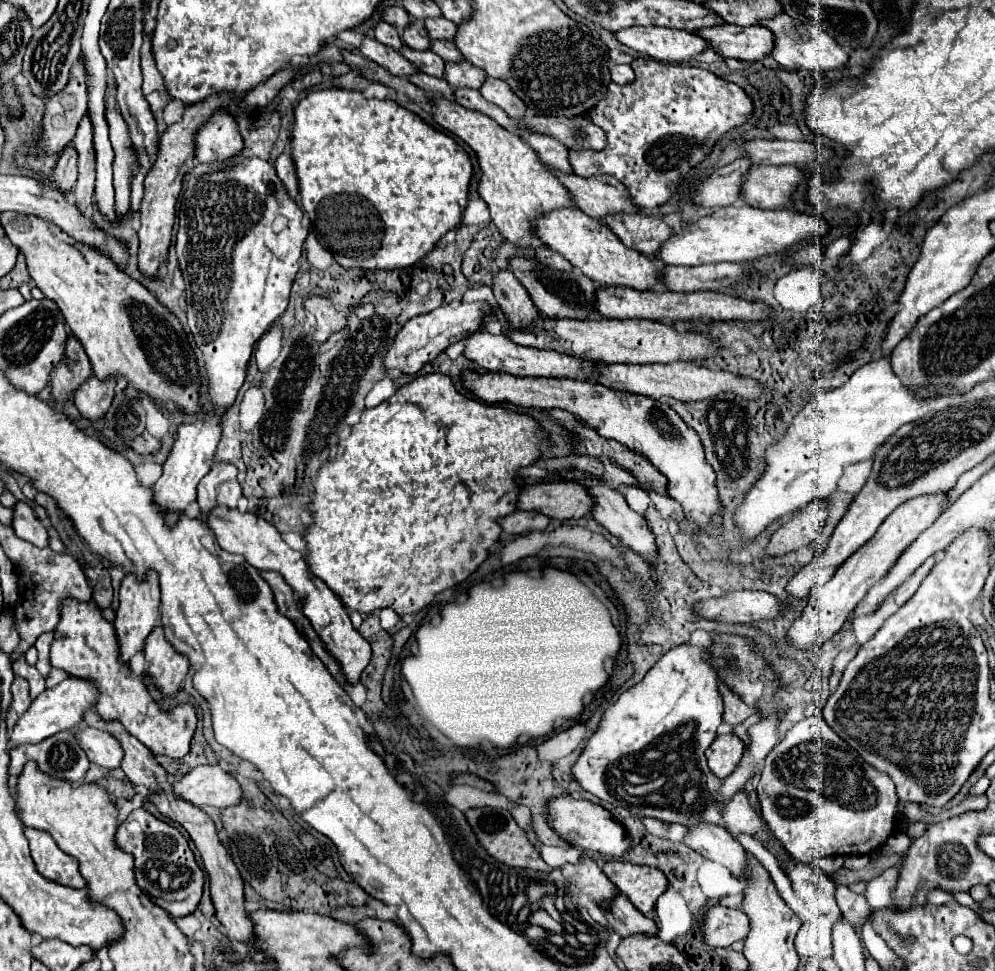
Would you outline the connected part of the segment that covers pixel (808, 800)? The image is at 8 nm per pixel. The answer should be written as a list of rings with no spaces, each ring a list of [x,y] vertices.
[[[810,716],[794,724],[784,738],[766,756],[760,782],[756,786],[760,798],[762,818],[770,832],[780,840],[784,850],[798,862],[810,864],[820,856],[848,856],[848,854],[870,854],[882,848],[882,844],[896,832],[898,796],[894,782],[888,774],[872,770],[856,750],[852,750],[826,722],[822,716]]]

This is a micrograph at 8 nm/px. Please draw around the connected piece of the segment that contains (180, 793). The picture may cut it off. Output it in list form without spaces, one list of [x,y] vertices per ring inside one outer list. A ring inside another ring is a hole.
[[[198,766],[174,782],[174,796],[194,806],[216,806],[228,808],[242,800],[238,782],[216,766]]]

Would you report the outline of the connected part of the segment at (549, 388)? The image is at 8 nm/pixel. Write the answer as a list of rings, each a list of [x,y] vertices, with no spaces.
[[[464,370],[462,384],[486,404],[510,402],[522,408],[568,410],[590,428],[600,432],[600,436],[612,438],[628,446],[630,450],[646,456],[668,478],[668,494],[682,504],[686,518],[710,534],[720,532],[714,524],[714,516],[718,510],[718,494],[714,484],[716,474],[704,458],[704,448],[698,434],[690,426],[686,426],[684,420],[668,404],[648,396],[612,390],[598,382],[582,382],[570,378],[522,378],[500,372],[480,374],[476,370]]]

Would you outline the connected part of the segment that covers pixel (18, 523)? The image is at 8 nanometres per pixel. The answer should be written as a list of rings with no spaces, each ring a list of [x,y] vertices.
[[[16,502],[14,506],[14,516],[12,516],[12,528],[18,538],[38,546],[46,548],[48,546],[48,532],[46,528],[34,518],[32,508],[26,502]]]

